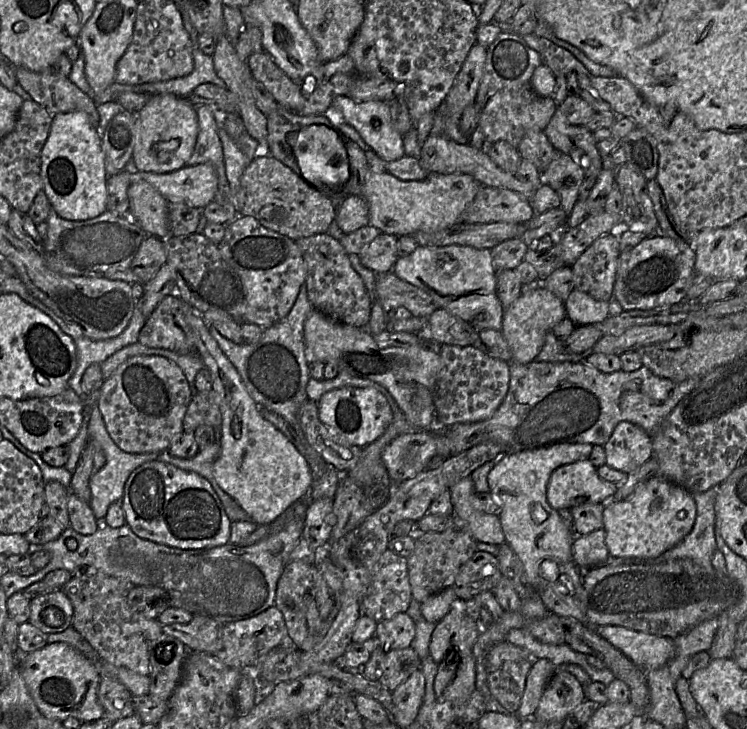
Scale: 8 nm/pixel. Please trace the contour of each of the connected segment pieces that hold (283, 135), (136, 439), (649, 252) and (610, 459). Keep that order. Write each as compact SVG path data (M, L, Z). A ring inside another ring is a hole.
M265 50L250 55L247 64L254 78L265 86L278 103L277 108L268 115L267 143L269 153L296 174L302 176L294 154L294 144L299 130L304 127L304 123L300 123L303 120L303 115L299 112L303 109L307 96L301 92L300 83L293 81Z
M157 355L150 356L133 356L120 364L112 375L104 380L98 399L98 408L105 423L106 430L112 440L124 451L129 453L151 453L168 451L174 438L183 432L183 419L187 408L192 400L192 392L189 383L181 368L173 361Z
M659 233L652 234L632 250L621 253L618 260L613 297L621 304L623 311L651 310L680 303L686 299L686 293L696 275L694 265L695 252L693 244L682 243Z
M620 422L604 445L606 464L629 474L653 457L652 437L641 427Z

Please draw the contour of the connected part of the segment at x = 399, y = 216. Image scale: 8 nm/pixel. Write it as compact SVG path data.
M369 169L361 196L369 204L369 225L397 237L417 231L439 232L461 222L461 216L482 185L468 174L429 174L423 180L401 180Z

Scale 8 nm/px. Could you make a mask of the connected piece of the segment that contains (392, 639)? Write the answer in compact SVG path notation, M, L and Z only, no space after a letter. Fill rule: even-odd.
M406 612L377 623L375 638L386 650L410 647L416 634L416 625Z

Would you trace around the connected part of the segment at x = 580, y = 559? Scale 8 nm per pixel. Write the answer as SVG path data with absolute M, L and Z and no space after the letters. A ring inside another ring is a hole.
M605 529L594 530L587 535L575 536L572 546L573 561L581 569L604 565L609 557L605 537Z

